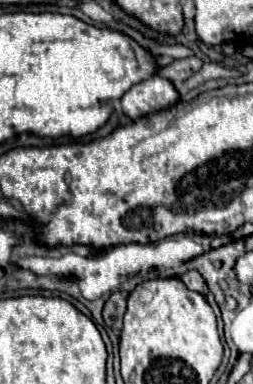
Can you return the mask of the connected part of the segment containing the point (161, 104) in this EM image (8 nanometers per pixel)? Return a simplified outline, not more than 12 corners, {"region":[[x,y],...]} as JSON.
{"region":[[153,76],[121,98],[125,116],[137,120],[175,106],[179,92]]}

